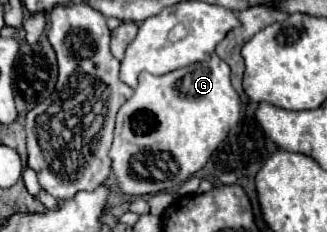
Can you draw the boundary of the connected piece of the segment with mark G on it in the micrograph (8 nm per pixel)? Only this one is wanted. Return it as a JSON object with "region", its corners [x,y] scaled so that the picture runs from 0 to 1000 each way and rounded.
{"region":[[[651,233],[627,267],[602,267],[498,328],[437,310],[413,405],[364,466],[352,534],[352,603],[333,655],[339,733],[358,802],[382,845],[437,845],[541,819],[578,759],[609,741],[664,629],[694,595],[700,560],[731,526],[731,414],[706,371],[700,284]]]}

